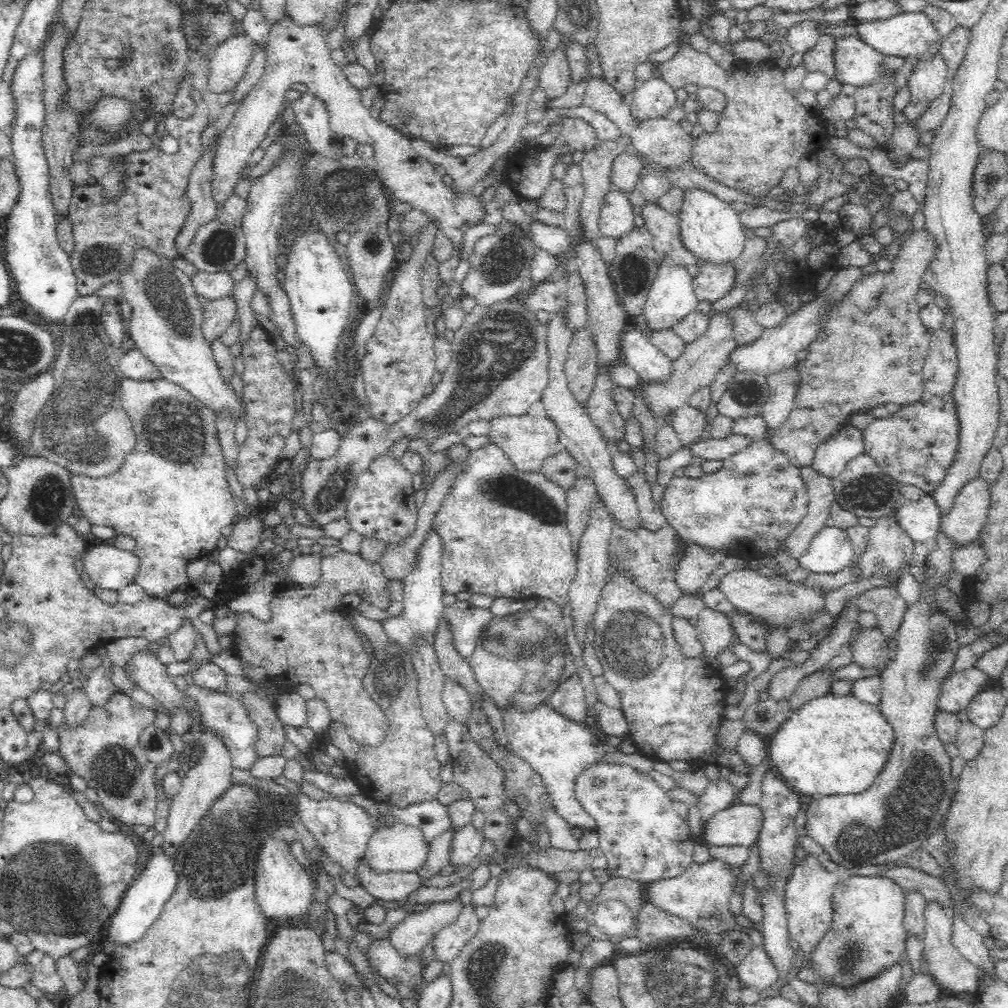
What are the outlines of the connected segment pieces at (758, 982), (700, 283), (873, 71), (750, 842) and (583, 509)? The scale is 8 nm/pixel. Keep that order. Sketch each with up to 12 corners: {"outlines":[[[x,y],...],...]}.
{"outlines":[[[762,945],[733,967],[744,984],[758,991],[779,978]],[[702,261],[692,278],[698,300],[724,298],[736,280],[734,261]],[[858,35],[833,38],[835,79],[857,88],[880,76],[883,54]],[[735,804],[704,830],[713,846],[754,846],[764,815],[760,805]],[[578,476],[567,492],[567,529],[574,558],[597,488]]]}

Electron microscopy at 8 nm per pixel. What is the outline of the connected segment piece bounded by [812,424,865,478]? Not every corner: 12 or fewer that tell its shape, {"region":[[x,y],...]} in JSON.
{"region":[[848,424],[818,446],[812,467],[834,478],[864,453]]}

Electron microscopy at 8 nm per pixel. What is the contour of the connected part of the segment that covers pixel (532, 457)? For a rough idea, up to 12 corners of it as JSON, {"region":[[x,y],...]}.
{"region":[[500,416],[488,436],[518,472],[560,448],[548,418]]}

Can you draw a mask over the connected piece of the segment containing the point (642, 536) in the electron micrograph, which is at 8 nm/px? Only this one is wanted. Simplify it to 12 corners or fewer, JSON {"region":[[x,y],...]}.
{"region":[[612,518],[608,562],[671,609],[676,529],[624,530]]}

